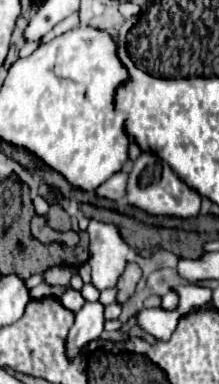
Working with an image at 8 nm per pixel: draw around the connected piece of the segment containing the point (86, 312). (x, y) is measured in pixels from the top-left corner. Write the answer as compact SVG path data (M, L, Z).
M100 301L96 303L86 303L78 313L76 321L68 333L66 339L66 357L74 359L80 355L80 351L96 341L100 333L104 331L104 307Z

